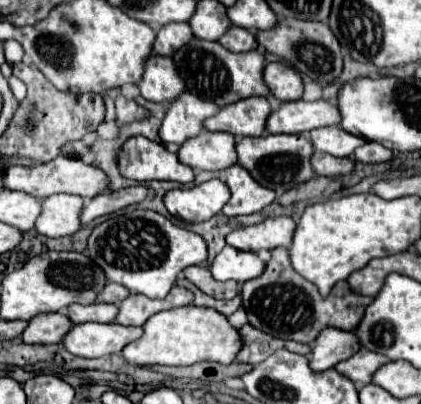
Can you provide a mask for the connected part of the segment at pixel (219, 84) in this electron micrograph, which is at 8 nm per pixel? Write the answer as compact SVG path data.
M194 38L190 44L180 48L172 58L176 62L180 76L186 80L188 90L202 96L204 100L216 102L218 106L226 106L226 104L232 104L232 102L238 102L250 96L266 96L266 98L272 96L262 76L266 62L260 50L246 52L246 54L234 54L222 48L218 42Z

